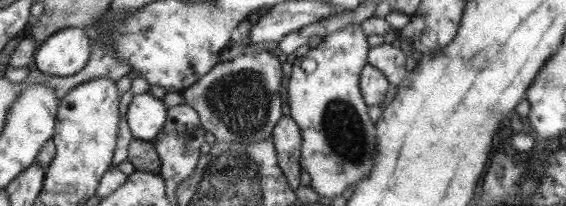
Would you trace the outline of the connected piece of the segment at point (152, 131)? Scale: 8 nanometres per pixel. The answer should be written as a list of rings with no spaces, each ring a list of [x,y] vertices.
[[[147,92],[133,96],[126,113],[126,122],[134,139],[156,139],[167,120],[168,109],[164,106],[163,99]]]

